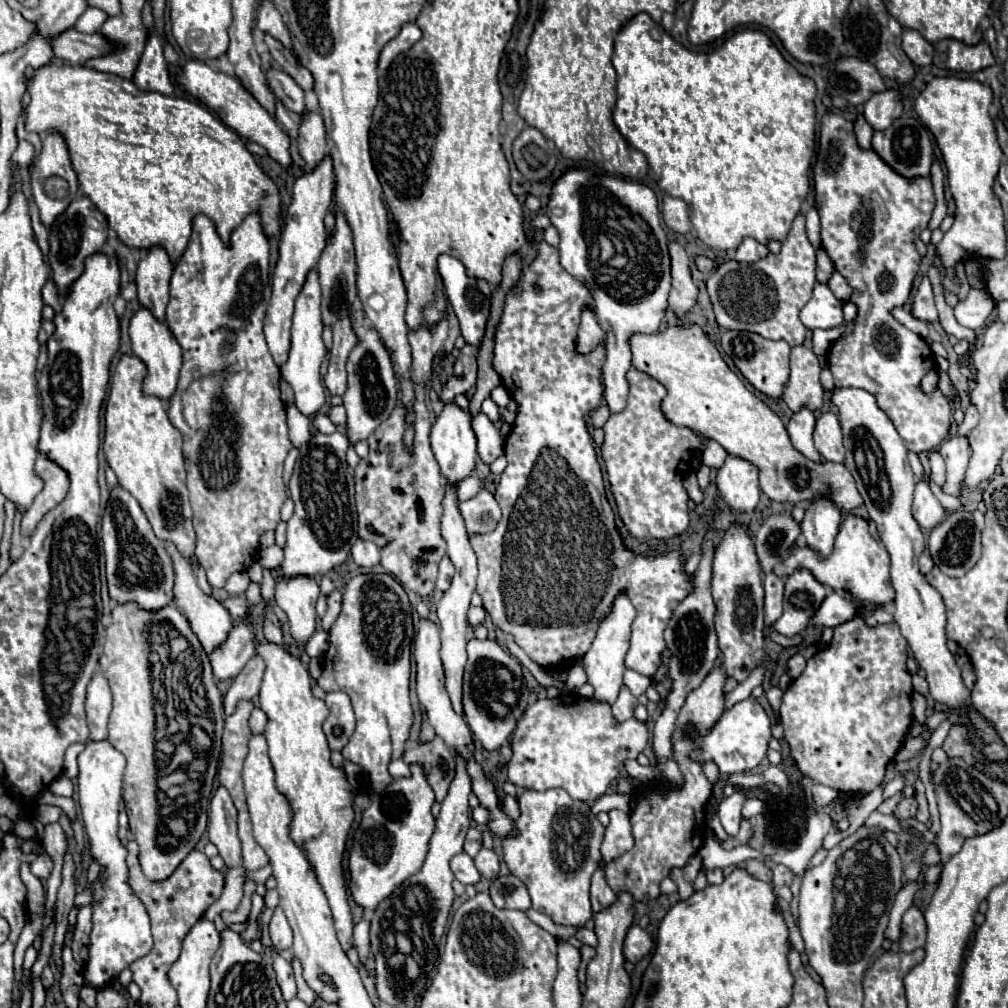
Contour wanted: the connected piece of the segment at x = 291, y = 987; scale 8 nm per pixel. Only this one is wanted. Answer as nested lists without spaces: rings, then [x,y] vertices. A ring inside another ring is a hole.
[[[276,955],[276,957],[274,957],[274,971],[276,971],[278,985],[280,985],[280,989],[282,989],[284,999],[286,999],[286,1001],[294,999],[294,997],[296,997],[296,981],[294,981],[292,965],[290,965],[284,957]]]

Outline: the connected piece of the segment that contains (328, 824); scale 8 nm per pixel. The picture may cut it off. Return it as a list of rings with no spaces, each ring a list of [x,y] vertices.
[[[254,639],[256,655],[264,659],[264,679],[260,689],[260,709],[266,713],[266,741],[270,747],[270,759],[276,771],[278,789],[290,799],[294,819],[290,825],[290,835],[298,845],[304,847],[318,883],[322,885],[334,915],[334,927],[342,947],[352,945],[352,915],[348,905],[348,895],[344,889],[342,857],[346,849],[346,837],[354,821],[354,799],[356,791],[346,781],[342,769],[334,769],[330,763],[330,747],[322,733],[322,723],[328,717],[328,707],[322,699],[316,699],[310,691],[310,673],[300,659],[292,657],[284,647]]]

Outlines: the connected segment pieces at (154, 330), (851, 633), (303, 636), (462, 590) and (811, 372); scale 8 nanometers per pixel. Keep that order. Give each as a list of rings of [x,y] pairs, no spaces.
[[[140,307],[130,321],[130,339],[132,339],[134,355],[146,365],[146,377],[142,381],[144,395],[152,395],[162,401],[170,401],[176,391],[180,365],[182,365],[182,349],[174,341],[174,337],[170,337],[170,329],[166,329],[164,323],[158,323],[150,315],[150,311]]]
[[[856,617],[834,629],[834,639],[826,651],[808,661],[804,673],[782,697],[784,735],[802,775],[838,793],[868,795],[882,783],[886,765],[898,753],[912,725],[912,675],[906,669],[906,659],[908,645],[896,623],[868,627],[862,617]]]
[[[284,577],[276,583],[276,603],[288,615],[290,637],[302,645],[316,631],[316,599],[320,595],[316,581],[306,581],[306,577],[298,577],[298,581],[286,581]]]
[[[448,487],[446,489],[446,497],[444,497],[444,515],[442,515],[442,537],[448,543],[448,557],[456,567],[456,575],[452,577],[452,585],[450,589],[444,593],[444,597],[438,603],[438,621],[440,621],[440,637],[442,637],[442,663],[444,663],[444,671],[446,671],[446,689],[450,693],[450,701],[454,705],[454,711],[458,715],[462,715],[462,673],[464,673],[464,665],[466,665],[466,643],[468,643],[468,621],[466,621],[466,613],[470,609],[470,599],[472,593],[476,589],[476,575],[478,575],[478,567],[476,567],[476,557],[474,551],[470,549],[470,537],[466,533],[466,527],[462,525],[462,515],[458,513],[458,501],[456,501],[456,487]]]
[[[798,345],[790,353],[790,381],[784,391],[786,405],[796,413],[800,409],[818,411],[824,407],[824,391],[820,385],[820,363],[812,349]]]

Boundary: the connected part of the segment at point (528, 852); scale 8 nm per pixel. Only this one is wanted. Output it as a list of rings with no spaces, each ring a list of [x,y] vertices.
[[[526,789],[518,795],[518,805],[522,811],[516,821],[518,835],[502,841],[510,873],[526,883],[536,911],[550,915],[558,925],[584,925],[592,919],[588,891],[590,877],[598,869],[604,827],[586,803],[574,801],[564,789]]]

